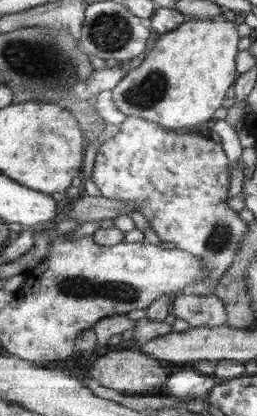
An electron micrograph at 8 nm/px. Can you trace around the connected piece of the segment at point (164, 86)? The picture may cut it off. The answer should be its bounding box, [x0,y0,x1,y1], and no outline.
[113,17,240,129]

